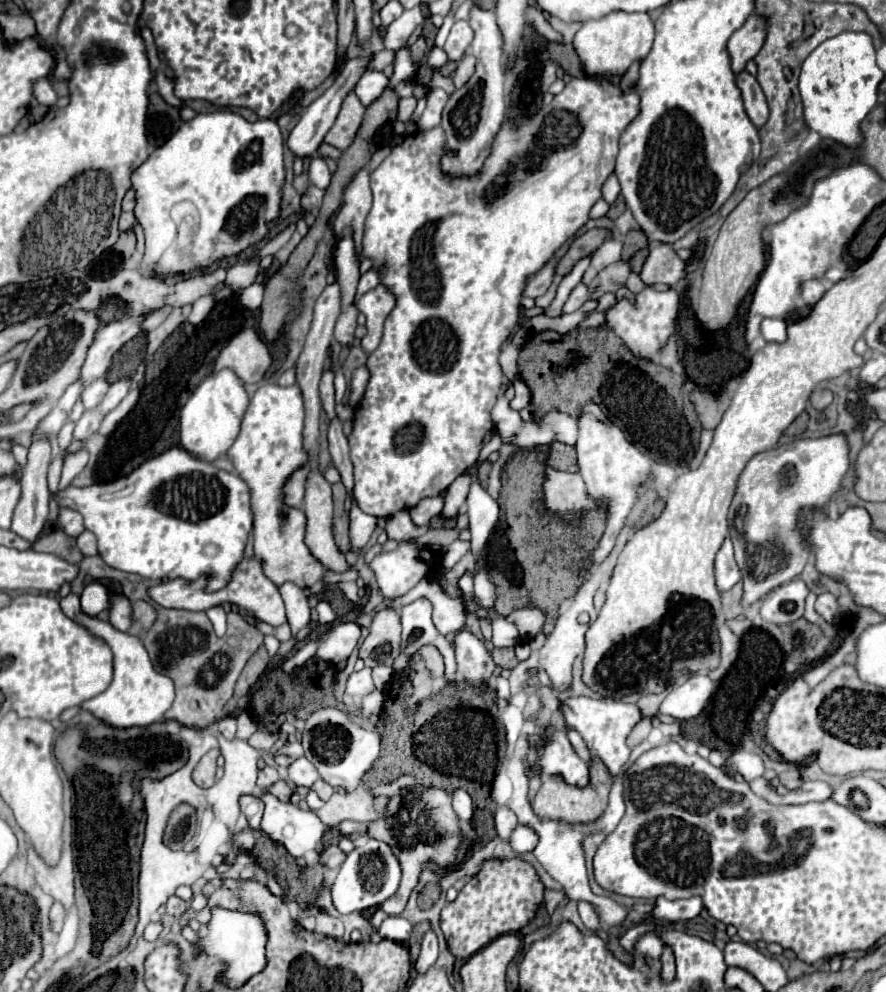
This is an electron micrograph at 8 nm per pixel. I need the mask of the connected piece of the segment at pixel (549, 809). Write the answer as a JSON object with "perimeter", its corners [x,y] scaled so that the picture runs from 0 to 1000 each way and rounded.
{"perimeter":[[[669,764],[669,770],[667,770],[667,786],[669,788],[663,794],[649,794],[638,790],[633,784],[617,784],[602,806],[602,819],[615,827],[635,827],[640,831],[663,831],[678,825],[685,815],[690,780],[683,774],[683,770],[678,770],[678,766],[674,764]]]}

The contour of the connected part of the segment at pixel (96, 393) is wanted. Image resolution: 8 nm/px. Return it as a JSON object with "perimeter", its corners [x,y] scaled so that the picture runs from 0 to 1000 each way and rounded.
{"perimeter":[[[109,381],[107,385],[103,385],[103,387],[96,391],[94,401],[91,401],[96,413],[103,413],[103,411],[107,411],[109,407],[114,407],[121,391],[123,391],[123,387],[119,385],[119,381]]]}

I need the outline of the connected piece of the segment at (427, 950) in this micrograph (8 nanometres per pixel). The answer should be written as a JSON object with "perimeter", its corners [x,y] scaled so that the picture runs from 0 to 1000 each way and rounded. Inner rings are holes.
{"perimeter":[[[480,940],[477,950],[475,950],[475,960],[473,960],[473,966],[471,966],[471,970],[468,970],[471,982],[482,980],[482,978],[491,972],[493,962],[495,962],[495,956],[493,956],[493,944],[491,944],[489,940]]]}

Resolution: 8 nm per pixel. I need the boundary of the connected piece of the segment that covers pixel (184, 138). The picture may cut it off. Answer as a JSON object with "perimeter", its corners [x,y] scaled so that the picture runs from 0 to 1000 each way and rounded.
{"perimeter":[[[238,113],[238,115],[222,115],[222,119],[207,123],[207,127],[184,145],[179,147],[150,175],[148,175],[150,192],[152,192],[152,220],[164,232],[164,256],[159,262],[161,272],[173,272],[175,264],[182,262],[182,278],[191,276],[207,276],[216,278],[222,274],[229,274],[238,266],[252,260],[263,260],[272,258],[281,250],[288,250],[304,238],[304,224],[315,218],[315,208],[319,202],[319,188],[322,188],[322,165],[319,165],[319,137],[310,121],[290,121],[290,123],[279,123],[265,113]]]}

